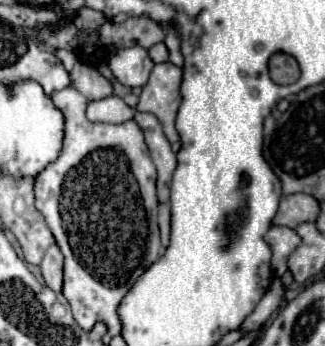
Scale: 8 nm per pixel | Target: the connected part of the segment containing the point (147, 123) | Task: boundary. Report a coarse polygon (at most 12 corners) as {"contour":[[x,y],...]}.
{"contour":[[151,113],[133,117],[157,167],[159,203],[169,203],[177,157]]}

